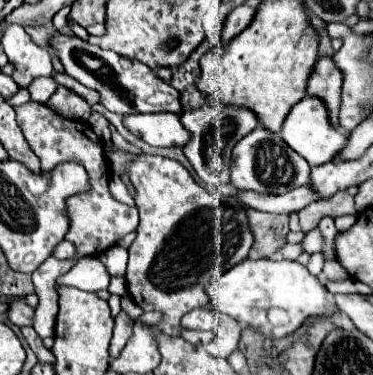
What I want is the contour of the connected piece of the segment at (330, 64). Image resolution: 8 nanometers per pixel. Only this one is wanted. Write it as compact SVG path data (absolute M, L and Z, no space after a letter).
M322 57L308 79L308 95L324 99L324 105L328 107L328 119L336 129L340 127L338 125L340 85L342 85L342 73L334 67L334 61L330 57Z

